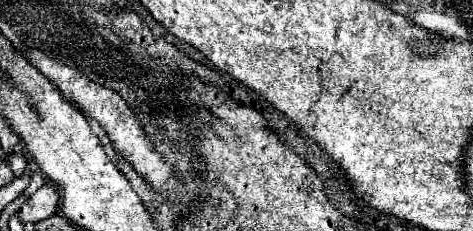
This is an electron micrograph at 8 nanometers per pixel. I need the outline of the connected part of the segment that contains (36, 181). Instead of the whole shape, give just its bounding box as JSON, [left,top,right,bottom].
[22,172,44,198]

